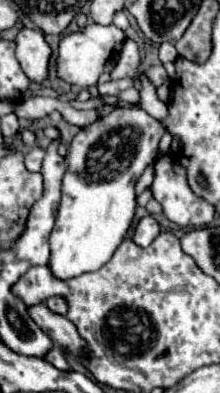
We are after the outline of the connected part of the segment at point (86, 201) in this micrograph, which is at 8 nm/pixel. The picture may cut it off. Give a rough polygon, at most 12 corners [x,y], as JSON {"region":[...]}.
{"region":[[142,109],[82,127],[50,233],[52,275],[122,243],[166,133]]}

